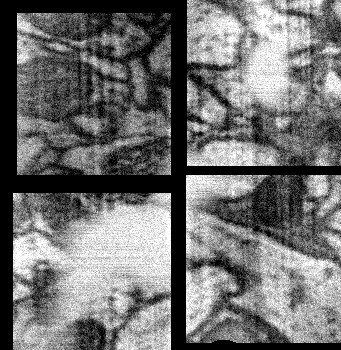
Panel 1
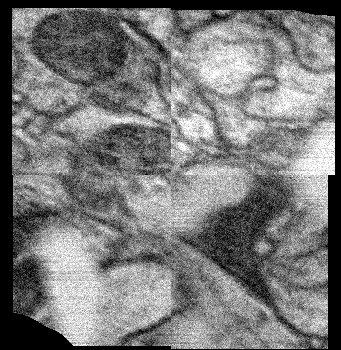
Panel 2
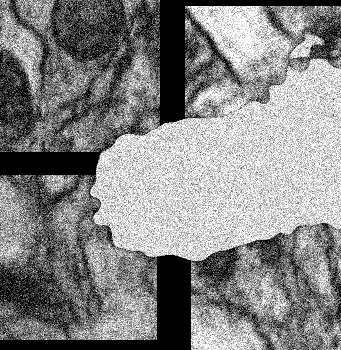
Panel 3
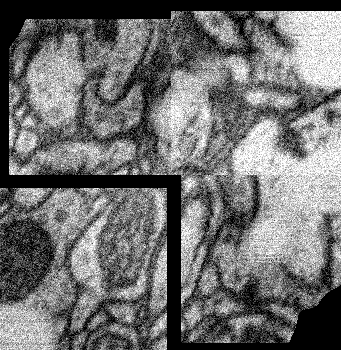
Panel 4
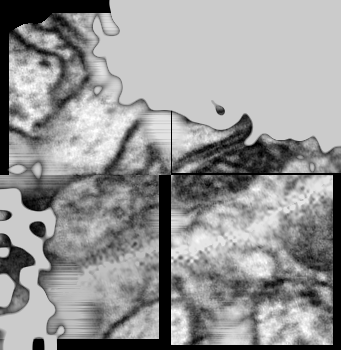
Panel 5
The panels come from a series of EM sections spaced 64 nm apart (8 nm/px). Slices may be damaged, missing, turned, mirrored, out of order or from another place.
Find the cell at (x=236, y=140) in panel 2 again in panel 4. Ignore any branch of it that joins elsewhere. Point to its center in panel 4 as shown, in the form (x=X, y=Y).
(x=104, y=120)

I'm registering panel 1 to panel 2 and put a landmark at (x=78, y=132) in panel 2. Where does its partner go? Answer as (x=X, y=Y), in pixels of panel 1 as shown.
(x=73, y=170)

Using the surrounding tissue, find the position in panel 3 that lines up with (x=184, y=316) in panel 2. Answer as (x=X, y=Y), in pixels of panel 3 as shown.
(x=227, y=75)

